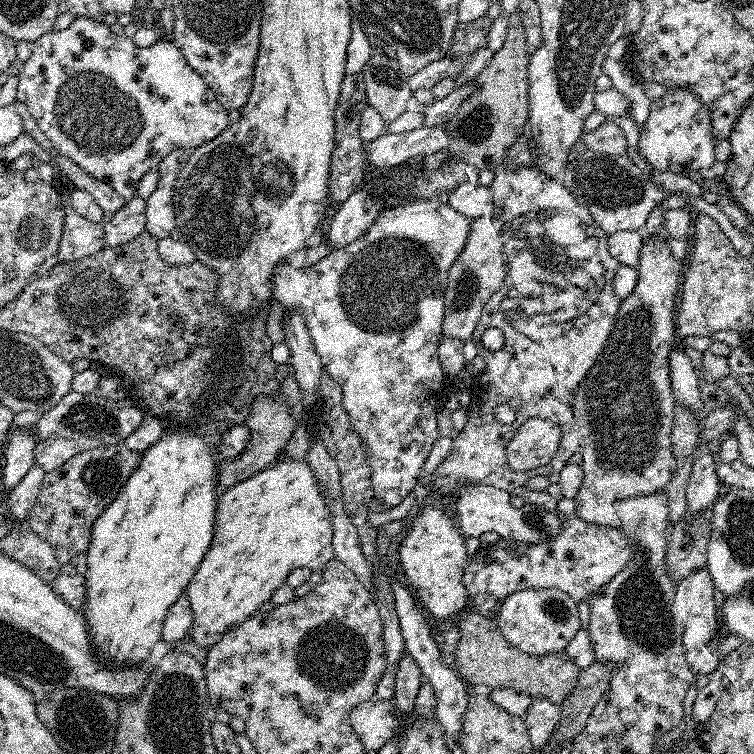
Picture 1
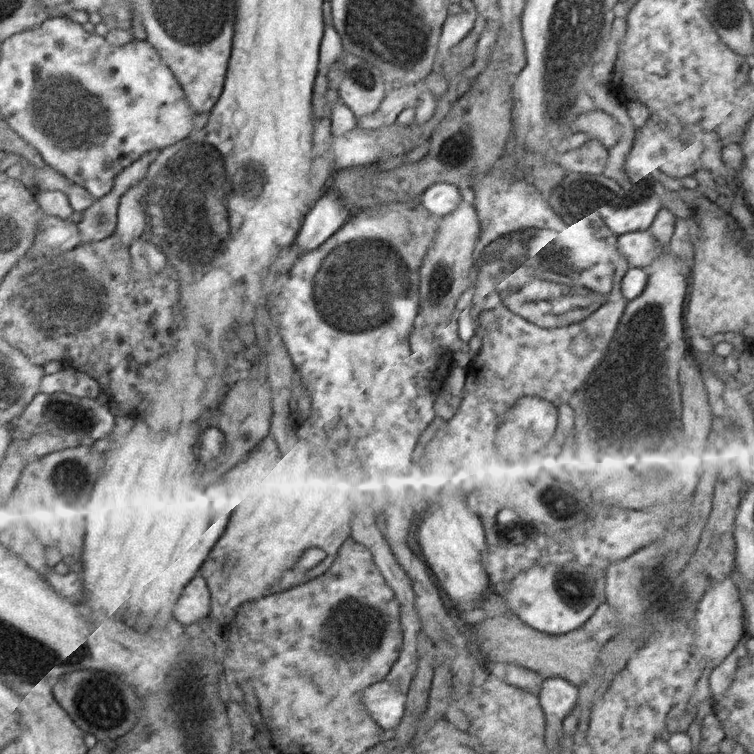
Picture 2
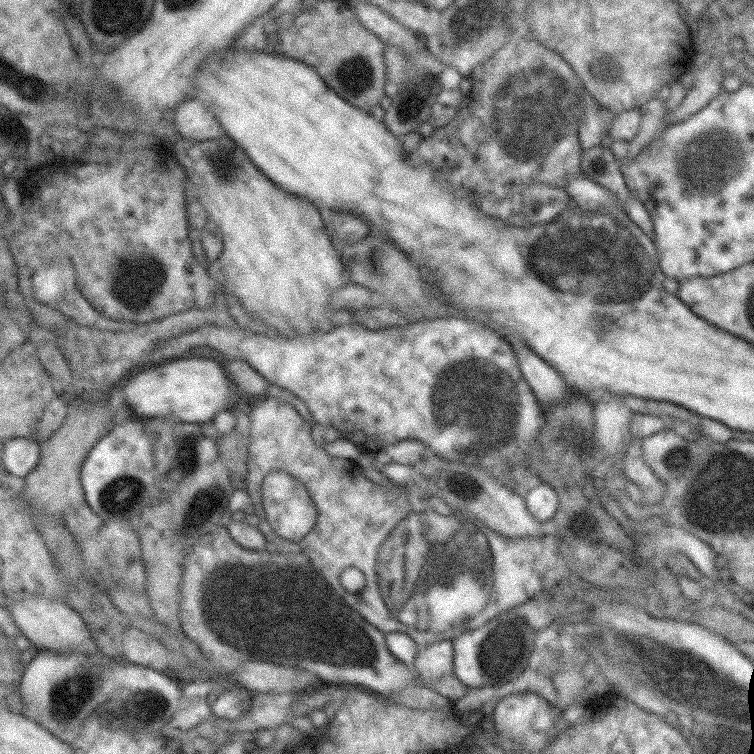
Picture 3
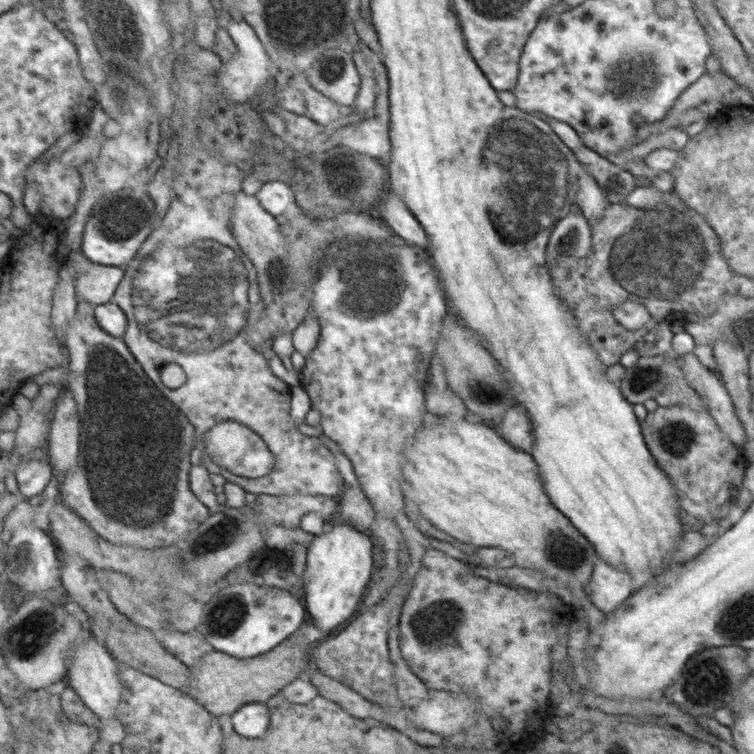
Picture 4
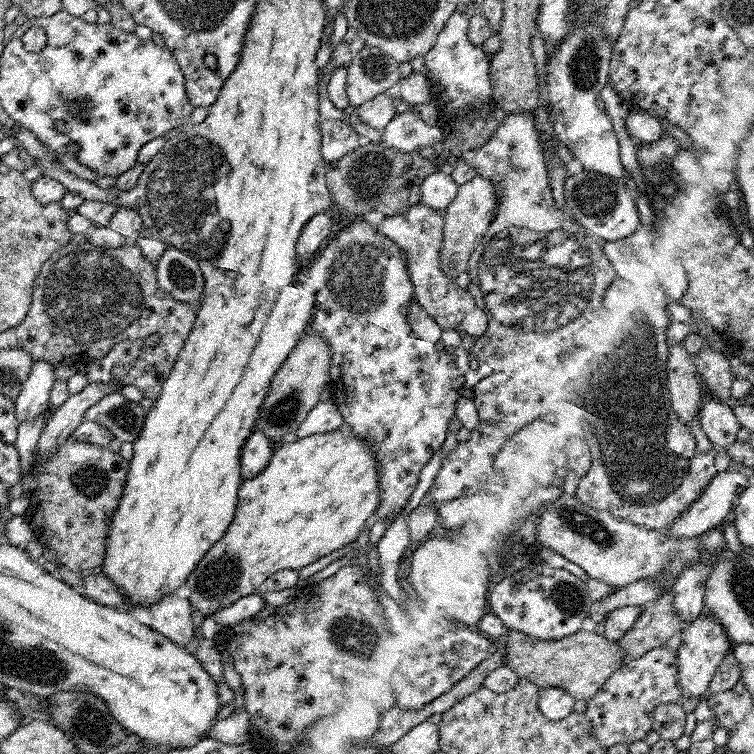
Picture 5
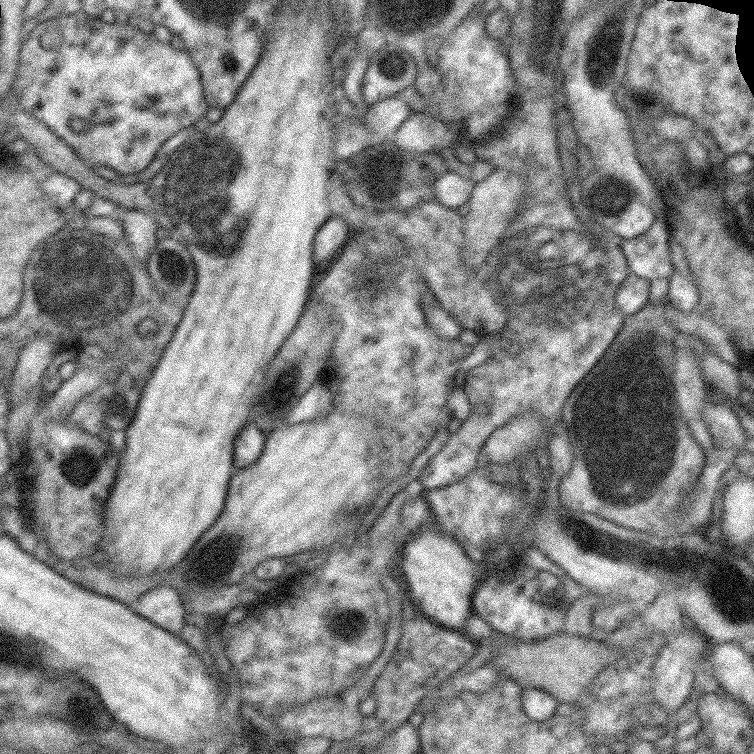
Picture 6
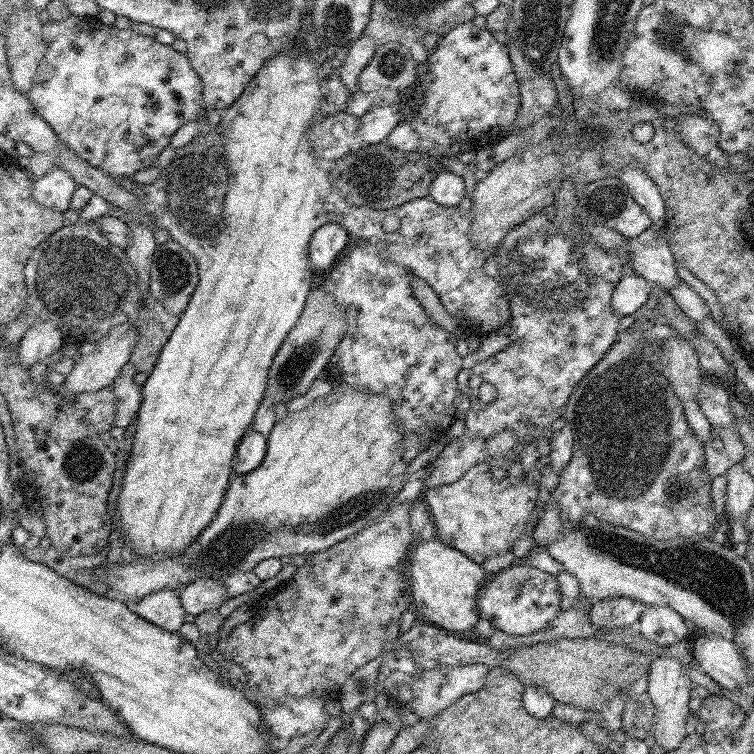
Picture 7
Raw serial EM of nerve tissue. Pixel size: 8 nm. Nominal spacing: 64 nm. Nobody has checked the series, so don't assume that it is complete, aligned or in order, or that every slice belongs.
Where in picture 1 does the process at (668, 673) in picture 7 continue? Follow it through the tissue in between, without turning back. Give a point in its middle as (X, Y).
(695, 619)

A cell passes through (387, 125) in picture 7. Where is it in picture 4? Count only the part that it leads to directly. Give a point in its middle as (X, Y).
(321, 111)

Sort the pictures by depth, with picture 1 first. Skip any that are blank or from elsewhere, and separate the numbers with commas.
1, 2, 3, 4, 5, 6, 7

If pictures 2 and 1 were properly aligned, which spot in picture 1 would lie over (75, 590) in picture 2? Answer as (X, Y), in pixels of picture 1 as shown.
(82, 591)

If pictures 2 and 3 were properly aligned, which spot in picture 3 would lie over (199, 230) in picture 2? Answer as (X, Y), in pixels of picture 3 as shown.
(566, 261)

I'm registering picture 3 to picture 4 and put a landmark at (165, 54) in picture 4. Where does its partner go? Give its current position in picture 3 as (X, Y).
(670, 628)

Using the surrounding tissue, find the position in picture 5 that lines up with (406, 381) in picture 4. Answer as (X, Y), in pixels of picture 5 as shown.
(357, 395)

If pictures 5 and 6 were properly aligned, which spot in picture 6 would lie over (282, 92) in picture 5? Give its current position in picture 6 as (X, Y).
(299, 91)

